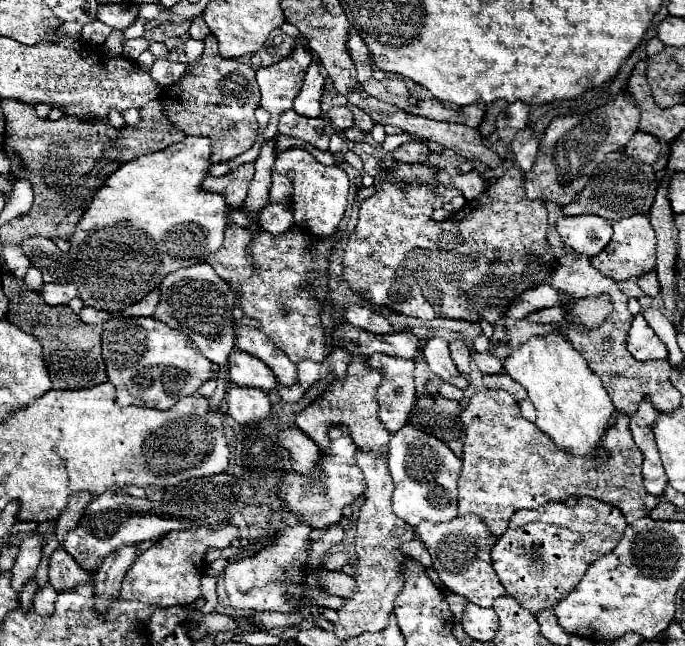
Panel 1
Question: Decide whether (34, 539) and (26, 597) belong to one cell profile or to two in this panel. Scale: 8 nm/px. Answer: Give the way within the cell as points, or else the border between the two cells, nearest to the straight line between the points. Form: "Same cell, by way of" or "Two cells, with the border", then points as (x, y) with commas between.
Two cells, with the border (19, 592), (22, 592), (23, 586), (26, 585), (26, 583), (29, 580), (31, 580), (32, 577), (35, 576)

